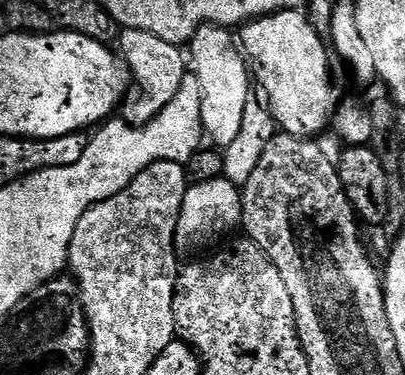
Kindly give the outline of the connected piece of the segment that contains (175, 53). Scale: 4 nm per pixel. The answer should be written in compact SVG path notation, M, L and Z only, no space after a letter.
M125 33L120 36L120 45L120 52L131 67L132 82L135 84L135 90L124 100L121 117L135 127L143 127L155 119L161 109L178 99L185 73L188 74L189 71L189 63L178 44L164 41L156 35Z

